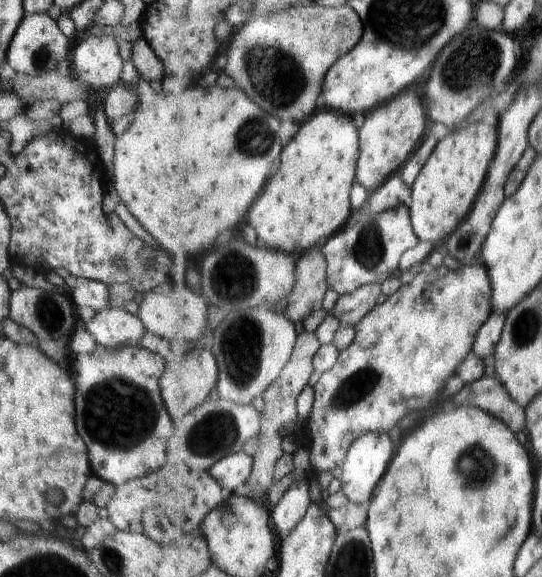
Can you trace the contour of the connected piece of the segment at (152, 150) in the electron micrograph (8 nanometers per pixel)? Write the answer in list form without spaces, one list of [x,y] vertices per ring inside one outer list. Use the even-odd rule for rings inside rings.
[[[140,80],[136,84],[135,91],[138,93],[139,103],[136,107],[136,116],[134,122],[122,132],[122,134],[115,135],[114,142],[114,170],[113,175],[115,189],[120,196],[120,201],[128,208],[128,212],[142,224],[142,228],[150,235],[154,234],[154,238],[158,242],[154,242],[160,248],[160,244],[166,248],[166,253],[172,254],[200,254],[200,252],[208,252],[210,248],[214,248],[214,244],[218,242],[220,234],[228,228],[236,228],[238,224],[244,222],[244,218],[248,216],[248,212],[252,210],[254,202],[262,196],[270,174],[272,174],[272,166],[276,160],[280,160],[282,156],[282,138],[280,138],[280,126],[282,126],[282,119],[264,112],[256,102],[252,102],[252,98],[240,90],[240,88],[222,88],[222,86],[214,86],[214,88],[190,88],[190,90],[178,90],[178,92],[160,92],[160,90],[168,90],[166,85],[153,85],[147,81]]]

